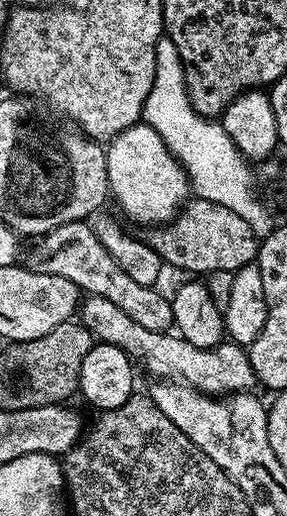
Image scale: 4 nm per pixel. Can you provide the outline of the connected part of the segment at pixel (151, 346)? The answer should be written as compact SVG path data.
M91 295L81 300L78 321L92 332L97 342L125 349L137 366L144 365L146 372L153 373L153 378L191 385L193 389L213 395L235 395L257 388L258 382L248 358L248 350L243 345L221 343L209 349L194 347L194 343L175 332L155 333L142 327L142 323L134 323L134 319L130 319L122 307L110 303L110 299Z

